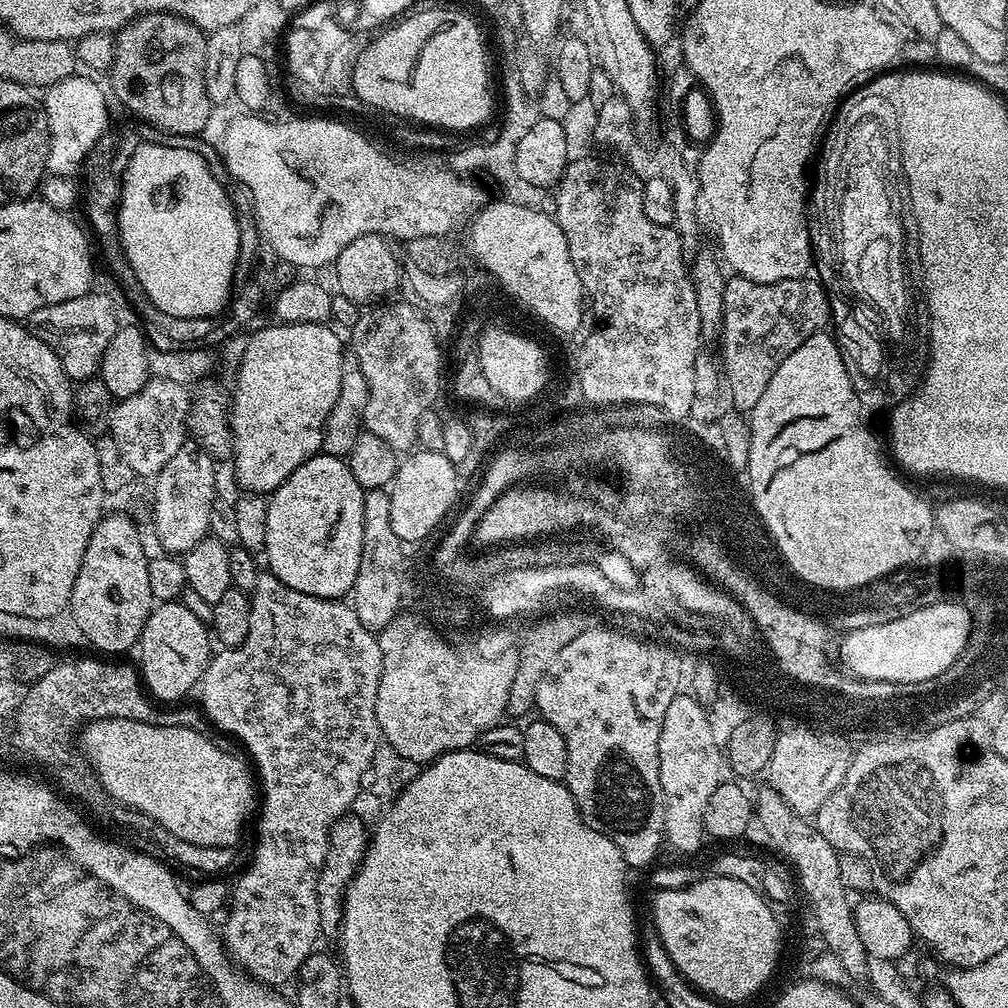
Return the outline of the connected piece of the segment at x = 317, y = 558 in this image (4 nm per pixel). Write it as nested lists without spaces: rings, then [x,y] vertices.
[[[317,454],[311,456],[306,462],[302,462],[302,466],[298,466],[298,470],[294,470],[294,474],[290,474],[290,478],[286,478],[286,482],[282,482],[282,486],[278,486],[268,500],[266,542],[262,553],[263,559],[268,559],[267,571],[274,573],[282,582],[286,582],[286,586],[290,586],[290,590],[302,590],[302,594],[310,594],[323,600],[339,600],[347,597],[354,586],[354,578],[358,578],[358,562],[362,558],[362,502],[364,494],[365,489],[360,488],[358,482],[354,482],[354,474],[350,474],[347,463],[341,457]]]

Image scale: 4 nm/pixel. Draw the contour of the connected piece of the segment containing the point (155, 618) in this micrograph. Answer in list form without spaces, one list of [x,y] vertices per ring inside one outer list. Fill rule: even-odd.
[[[179,602],[157,603],[146,618],[146,626],[142,626],[142,634],[138,641],[138,672],[147,691],[151,695],[153,692],[160,700],[183,701],[180,699],[191,688],[193,691],[199,685],[200,676],[208,664],[208,640],[210,641],[209,625],[203,624],[191,610],[186,610],[186,606]]]

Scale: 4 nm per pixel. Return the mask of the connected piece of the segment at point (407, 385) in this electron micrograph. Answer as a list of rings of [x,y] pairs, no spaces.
[[[380,302],[361,311],[358,322],[350,329],[350,350],[358,358],[362,378],[366,378],[368,401],[364,411],[364,426],[367,431],[378,434],[382,442],[397,450],[411,449],[416,444],[418,422],[435,404],[440,392],[440,348],[435,330],[427,319],[423,320],[408,304]]]

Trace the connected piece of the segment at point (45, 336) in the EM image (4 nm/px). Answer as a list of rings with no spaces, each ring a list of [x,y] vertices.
[[[58,302],[54,306],[46,306],[46,310],[34,310],[34,314],[26,321],[27,327],[39,340],[46,342],[54,354],[58,354],[58,362],[62,362],[62,370],[66,370],[69,380],[79,382],[93,379],[99,373],[102,354],[106,354],[106,346],[110,346],[110,338],[114,338],[116,330],[94,332],[96,330],[96,304],[71,304]]]

